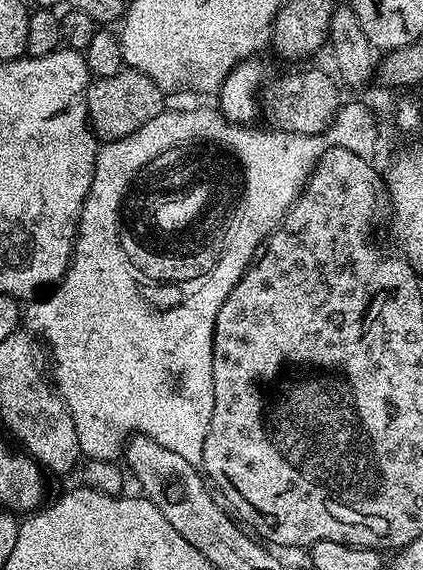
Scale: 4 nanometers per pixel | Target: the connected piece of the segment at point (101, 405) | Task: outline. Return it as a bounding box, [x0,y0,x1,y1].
[25,100,379,465]

